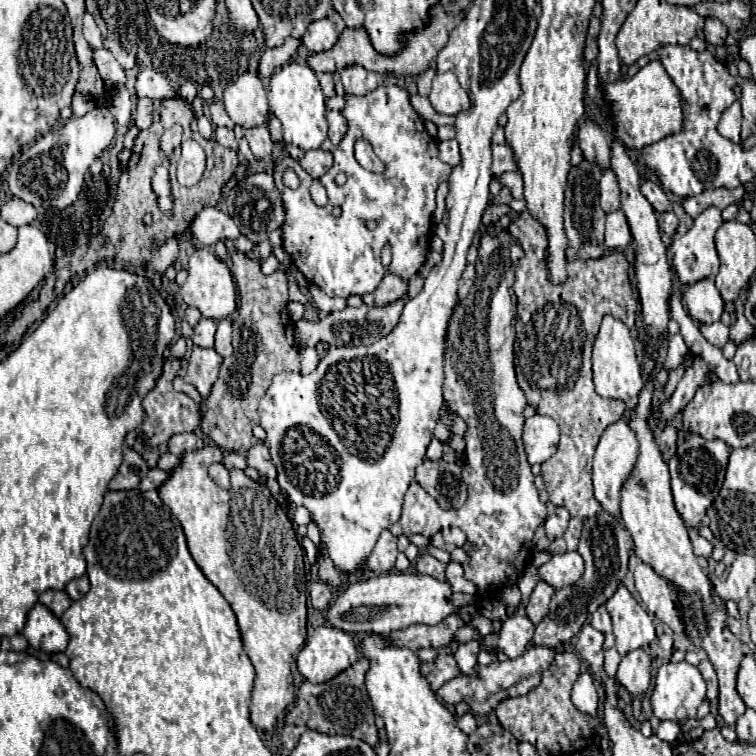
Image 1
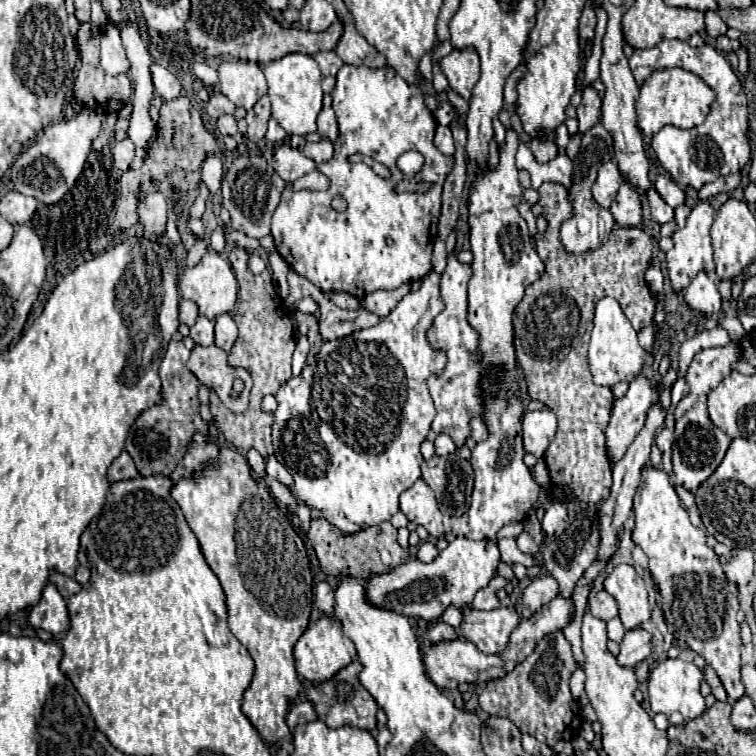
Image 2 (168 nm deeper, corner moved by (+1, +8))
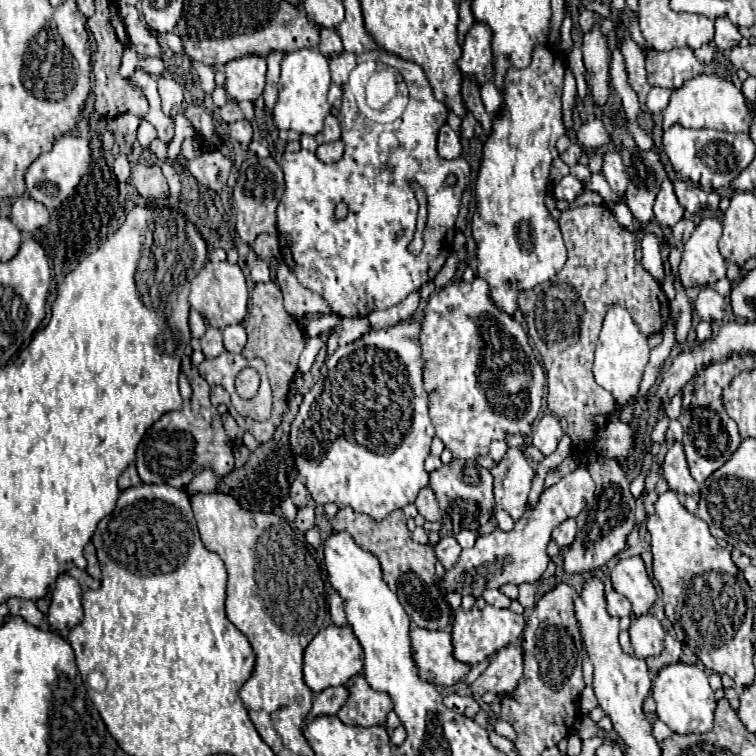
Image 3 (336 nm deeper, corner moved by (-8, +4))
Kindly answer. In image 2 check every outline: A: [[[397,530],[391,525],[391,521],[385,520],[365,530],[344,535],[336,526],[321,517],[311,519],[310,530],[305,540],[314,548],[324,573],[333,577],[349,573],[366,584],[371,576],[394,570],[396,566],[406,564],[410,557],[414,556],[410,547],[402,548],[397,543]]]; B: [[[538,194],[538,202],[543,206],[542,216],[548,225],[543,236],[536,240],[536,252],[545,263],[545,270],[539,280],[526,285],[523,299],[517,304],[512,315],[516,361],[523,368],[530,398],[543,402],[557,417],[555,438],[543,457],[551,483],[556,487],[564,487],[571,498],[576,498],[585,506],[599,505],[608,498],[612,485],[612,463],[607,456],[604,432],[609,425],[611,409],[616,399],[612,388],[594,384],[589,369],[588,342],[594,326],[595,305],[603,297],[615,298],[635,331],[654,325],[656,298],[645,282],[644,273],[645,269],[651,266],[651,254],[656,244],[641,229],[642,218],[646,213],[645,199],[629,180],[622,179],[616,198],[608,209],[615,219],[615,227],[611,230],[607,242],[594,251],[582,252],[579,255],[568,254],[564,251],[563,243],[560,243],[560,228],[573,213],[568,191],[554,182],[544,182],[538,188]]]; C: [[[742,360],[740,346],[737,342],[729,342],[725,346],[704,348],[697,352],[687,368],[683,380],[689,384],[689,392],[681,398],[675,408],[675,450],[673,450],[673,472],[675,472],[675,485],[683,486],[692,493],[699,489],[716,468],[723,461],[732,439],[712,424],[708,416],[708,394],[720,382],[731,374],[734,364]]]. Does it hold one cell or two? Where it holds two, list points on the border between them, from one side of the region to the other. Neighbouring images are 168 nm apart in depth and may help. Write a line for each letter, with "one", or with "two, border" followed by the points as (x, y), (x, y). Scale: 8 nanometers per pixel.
A: one
B: two, border (615, 223), (625, 227), (640, 226)
C: one

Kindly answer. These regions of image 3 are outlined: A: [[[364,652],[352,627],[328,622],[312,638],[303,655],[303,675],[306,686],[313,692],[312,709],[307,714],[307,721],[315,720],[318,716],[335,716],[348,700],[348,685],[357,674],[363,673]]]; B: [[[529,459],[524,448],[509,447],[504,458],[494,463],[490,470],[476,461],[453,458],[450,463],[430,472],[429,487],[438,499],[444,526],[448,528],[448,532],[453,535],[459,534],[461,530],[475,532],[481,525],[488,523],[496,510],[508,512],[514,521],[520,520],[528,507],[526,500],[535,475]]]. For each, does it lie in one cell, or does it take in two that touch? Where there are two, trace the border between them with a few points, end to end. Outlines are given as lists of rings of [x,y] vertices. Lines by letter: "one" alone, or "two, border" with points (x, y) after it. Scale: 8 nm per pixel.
A: two, border (345, 686), (343, 684), (325, 687), (314, 696)
B: two, border (489, 470), (492, 477), (493, 511)

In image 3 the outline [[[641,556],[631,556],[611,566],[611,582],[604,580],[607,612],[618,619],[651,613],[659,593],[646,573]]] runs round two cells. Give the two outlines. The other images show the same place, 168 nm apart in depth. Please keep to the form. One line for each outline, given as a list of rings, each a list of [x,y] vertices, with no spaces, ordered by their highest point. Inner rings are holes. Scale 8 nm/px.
[[[631,556],[611,566],[611,582],[616,592],[630,601],[632,616],[644,616],[651,613],[659,593],[646,573],[641,556]]]
[[[608,578],[604,580],[603,585],[608,614],[618,619],[624,618],[624,616],[632,617],[632,608],[628,598],[623,594],[616,592]]]

